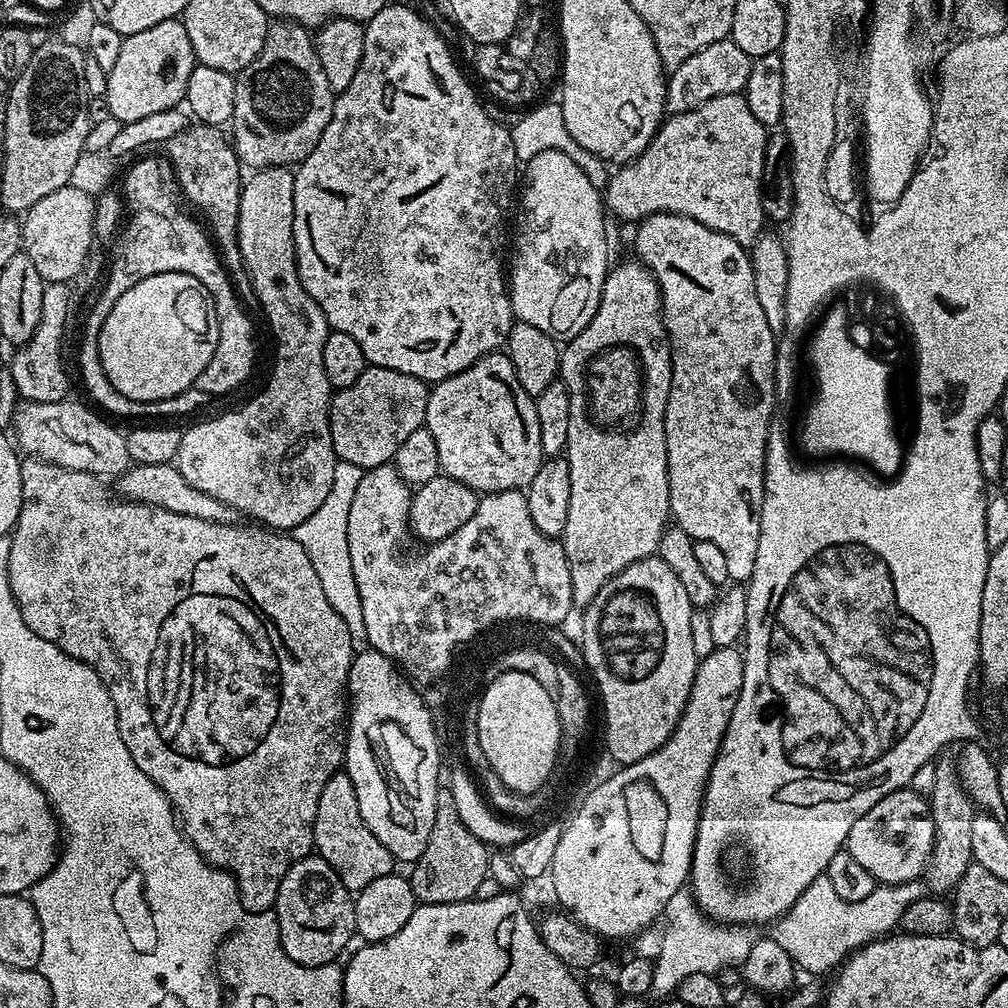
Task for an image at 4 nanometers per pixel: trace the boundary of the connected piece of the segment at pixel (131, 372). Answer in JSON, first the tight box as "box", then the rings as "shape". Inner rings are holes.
{"box":[98,272,220,400],"shape":[[[167,272],[166,274],[154,274],[150,278],[146,278],[142,282],[138,282],[138,286],[134,286],[122,294],[122,298],[116,300],[116,305],[112,307],[110,314],[100,333],[98,333],[98,351],[100,353],[100,361],[104,367],[104,372],[110,378],[110,382],[114,385],[122,395],[131,400],[168,400],[171,396],[177,396],[180,392],[187,392],[199,381],[202,370],[206,370],[206,366],[214,358],[214,350],[218,346],[218,330],[220,329],[220,319],[214,310],[214,302],[209,296],[208,291],[202,286],[202,282],[198,278],[194,278],[190,274],[182,274],[181,272]]]}

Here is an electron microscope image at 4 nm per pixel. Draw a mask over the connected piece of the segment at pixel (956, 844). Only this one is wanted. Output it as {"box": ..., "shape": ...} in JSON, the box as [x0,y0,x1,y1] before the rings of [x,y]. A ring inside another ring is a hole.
{"box":[924,758,976,894],"shape":[[[941,758],[935,761],[936,780],[933,790],[928,795],[929,812],[935,828],[935,842],[924,875],[927,887],[936,894],[946,894],[944,892],[949,893],[955,889],[960,877],[972,863],[970,835],[976,815],[975,807],[962,787],[957,763],[954,764],[950,758]]]}

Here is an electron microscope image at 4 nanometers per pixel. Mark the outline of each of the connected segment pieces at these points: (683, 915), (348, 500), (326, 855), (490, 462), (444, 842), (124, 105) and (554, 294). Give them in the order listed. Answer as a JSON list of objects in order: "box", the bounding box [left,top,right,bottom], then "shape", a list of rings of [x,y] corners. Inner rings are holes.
[{"box":[652,890,732,998],"shape":[[[684,890],[676,892],[674,898],[666,902],[662,920],[665,920],[664,937],[660,940],[660,953],[654,956],[652,992],[658,994],[657,997],[668,998],[677,991],[684,979],[690,977],[690,974],[716,974],[716,964],[720,964],[720,960],[728,956],[728,952],[724,952],[724,944],[732,944],[732,936],[724,940],[724,933],[728,929],[724,926],[712,932],[712,936],[708,936],[708,928],[700,928],[705,922],[705,917],[698,913],[695,901]],[[700,936],[704,936],[704,944],[700,944]]]},{"box":[294,460,368,650],"shape":[[[337,460],[334,466],[334,483],[330,494],[326,494],[322,506],[294,529],[294,539],[306,550],[314,570],[318,570],[318,582],[326,594],[326,602],[338,610],[338,618],[346,622],[350,630],[353,649],[360,650],[368,644],[366,622],[362,622],[362,598],[358,598],[358,582],[354,582],[354,566],[350,566],[350,546],[346,542],[346,518],[350,518],[350,506],[354,503],[354,494],[358,491],[358,482],[362,482],[365,469],[354,466],[354,462]]]},{"box":[312,771,394,894],"shape":[[[347,771],[335,772],[330,782],[326,782],[322,798],[318,798],[312,843],[315,851],[342,880],[342,885],[353,894],[361,892],[378,878],[393,875],[394,861],[390,850],[386,850],[386,846],[382,846],[382,842],[370,834],[370,826],[362,822],[362,814],[358,810],[358,794],[354,794],[354,782],[350,782]]]},{"box":[424,350,546,494],"shape":[[[504,350],[487,352],[466,370],[435,381],[428,393],[424,423],[430,434],[434,434],[441,473],[481,494],[527,489],[546,459],[538,434],[536,401],[522,390],[522,382],[518,382],[518,374],[514,374],[514,362],[510,362]]]},{"box":[411,786,489,904],"shape":[[[448,786],[436,789],[434,802],[434,826],[426,842],[426,850],[411,865],[412,889],[420,904],[453,904],[473,899],[482,878],[489,876],[489,845],[484,844],[470,832],[458,814],[454,794]]]},{"box":[106,19,196,122],"shape":[[[179,19],[158,22],[158,26],[150,26],[150,30],[124,37],[118,62],[114,62],[114,70],[107,72],[106,99],[110,116],[127,122],[177,107],[184,99],[186,82],[190,82],[190,74],[196,65],[186,26]]]},{"box":[510,150,610,342],"shape":[[[542,150],[542,154],[538,154],[533,160],[527,161],[528,168],[528,185],[523,188],[518,196],[518,212],[520,208],[520,221],[514,224],[514,248],[516,244],[516,261],[510,264],[510,299],[512,301],[512,314],[519,323],[529,324],[537,330],[542,330],[542,334],[546,334],[552,340],[557,342],[567,342],[573,340],[578,334],[582,334],[582,330],[586,330],[586,326],[590,326],[590,318],[594,318],[594,314],[600,305],[602,298],[602,290],[604,289],[604,280],[608,277],[610,271],[610,263],[608,264],[608,232],[604,229],[604,216],[606,217],[606,205],[602,199],[601,189],[592,185],[592,180],[572,161],[573,157],[567,152],[559,152],[558,150]]]}]

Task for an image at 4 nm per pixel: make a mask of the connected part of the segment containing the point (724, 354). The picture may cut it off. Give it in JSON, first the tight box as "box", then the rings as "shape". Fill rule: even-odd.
{"box":[636,212,777,582],"shape":[[[655,212],[652,216],[639,221],[636,232],[636,252],[639,263],[651,272],[660,288],[660,303],[664,317],[666,341],[672,347],[672,381],[666,384],[664,402],[664,433],[666,434],[666,462],[668,463],[668,489],[670,502],[668,511],[675,527],[686,530],[693,541],[714,542],[722,554],[726,554],[726,566],[730,569],[729,581],[747,582],[754,574],[754,562],[758,558],[758,538],[760,537],[760,511],[764,501],[764,459],[768,449],[768,431],[772,425],[772,411],[776,409],[776,341],[777,333],[770,330],[766,322],[766,313],[758,302],[754,290],[754,270],[749,249],[743,244],[734,242],[718,230],[702,226],[689,216],[679,216],[673,212]]]}

